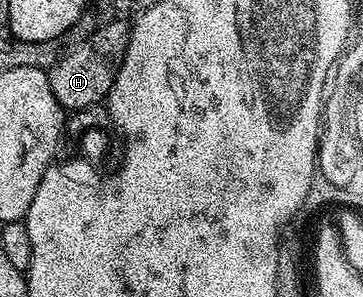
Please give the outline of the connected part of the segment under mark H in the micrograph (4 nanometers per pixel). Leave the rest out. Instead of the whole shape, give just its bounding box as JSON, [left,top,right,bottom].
[48,17,130,112]

